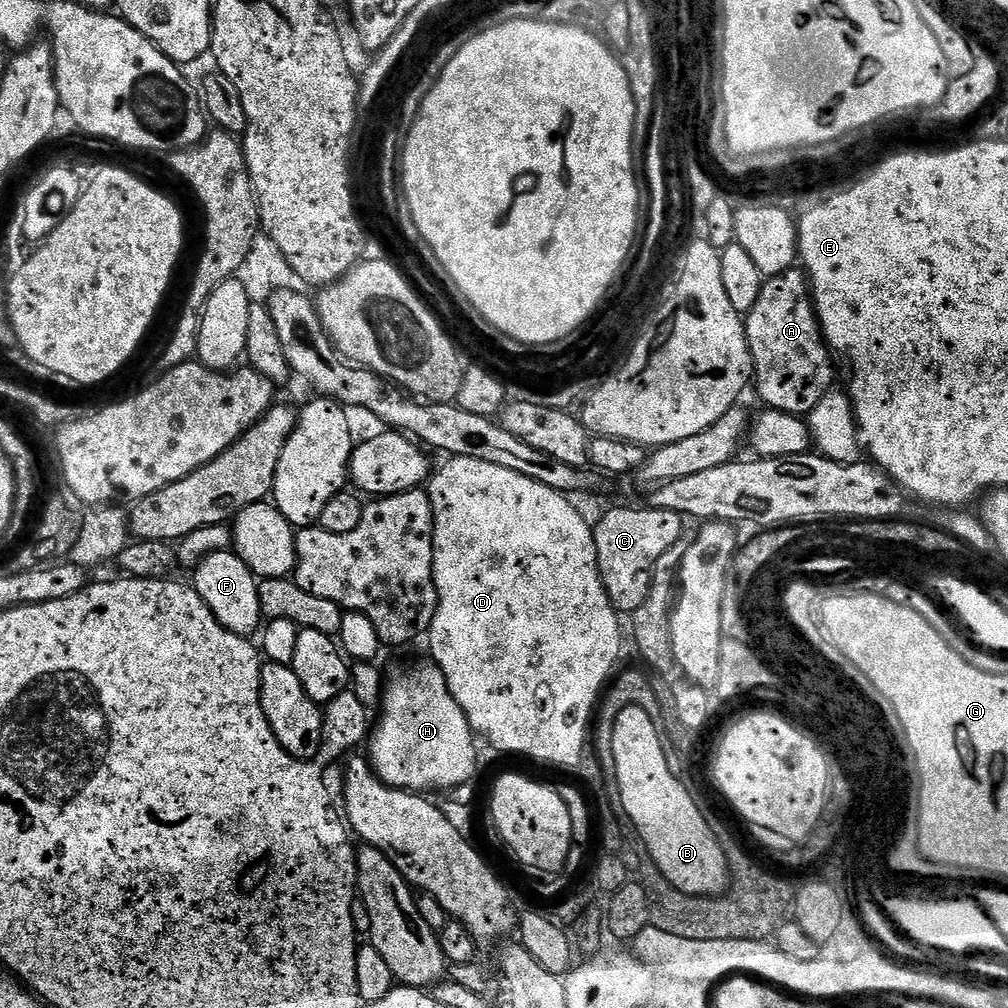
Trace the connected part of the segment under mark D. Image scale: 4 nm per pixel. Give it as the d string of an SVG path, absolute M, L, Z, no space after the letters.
M453 456L447 462L449 464L435 469L426 484L432 503L432 573L438 594L436 613L426 633L428 648L432 651L431 659L442 670L450 686L450 694L454 694L458 706L462 706L477 737L485 736L500 752L517 752L532 760L545 760L560 768L572 768L584 756L584 739L587 736L589 739L594 709L620 656L621 617L610 602L600 577L593 525L584 521L583 514L568 501L571 499L565 493L550 490L550 486L542 486L542 482L526 478L526 474L514 474L514 470L505 470L503 466L493 466L491 462L478 462L478 458L465 456Z

